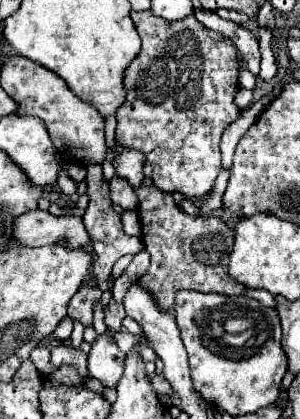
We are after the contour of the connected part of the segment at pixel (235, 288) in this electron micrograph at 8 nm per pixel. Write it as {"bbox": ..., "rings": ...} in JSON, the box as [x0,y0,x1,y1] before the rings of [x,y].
{"bbox":[136,186,244,310],"rings":[[[142,186],[136,190],[140,198],[138,214],[140,214],[140,224],[142,224],[142,242],[144,248],[150,252],[150,268],[148,272],[140,278],[142,286],[146,286],[156,302],[164,308],[170,310],[174,304],[174,296],[178,290],[196,290],[196,292],[220,292],[220,294],[242,294],[244,284],[236,282],[228,274],[228,254],[232,252],[234,244],[234,230],[228,228],[228,224],[218,218],[218,216],[188,216],[184,214],[172,200],[172,194],[162,192],[156,186]]]}

